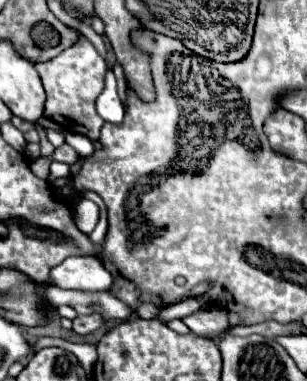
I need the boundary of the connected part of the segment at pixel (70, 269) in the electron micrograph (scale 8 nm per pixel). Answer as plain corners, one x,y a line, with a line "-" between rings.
68,258
50,270
50,280
58,288
76,290
108,290
112,284
110,272
96,258

